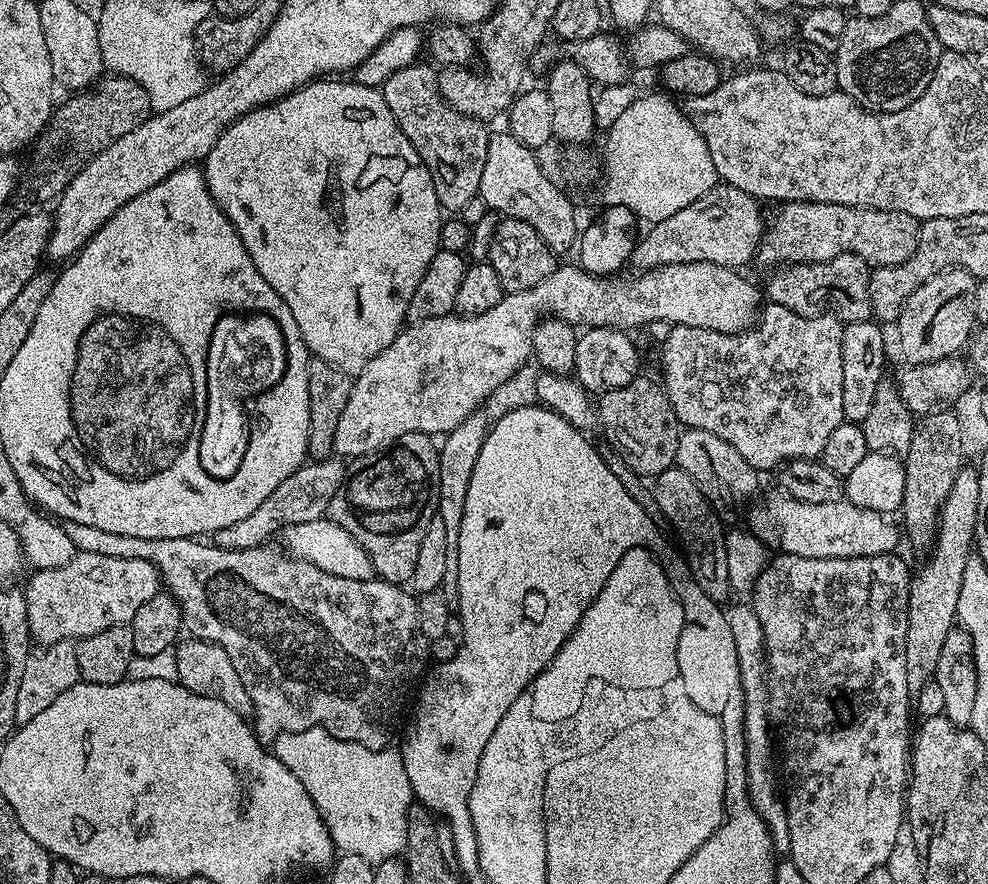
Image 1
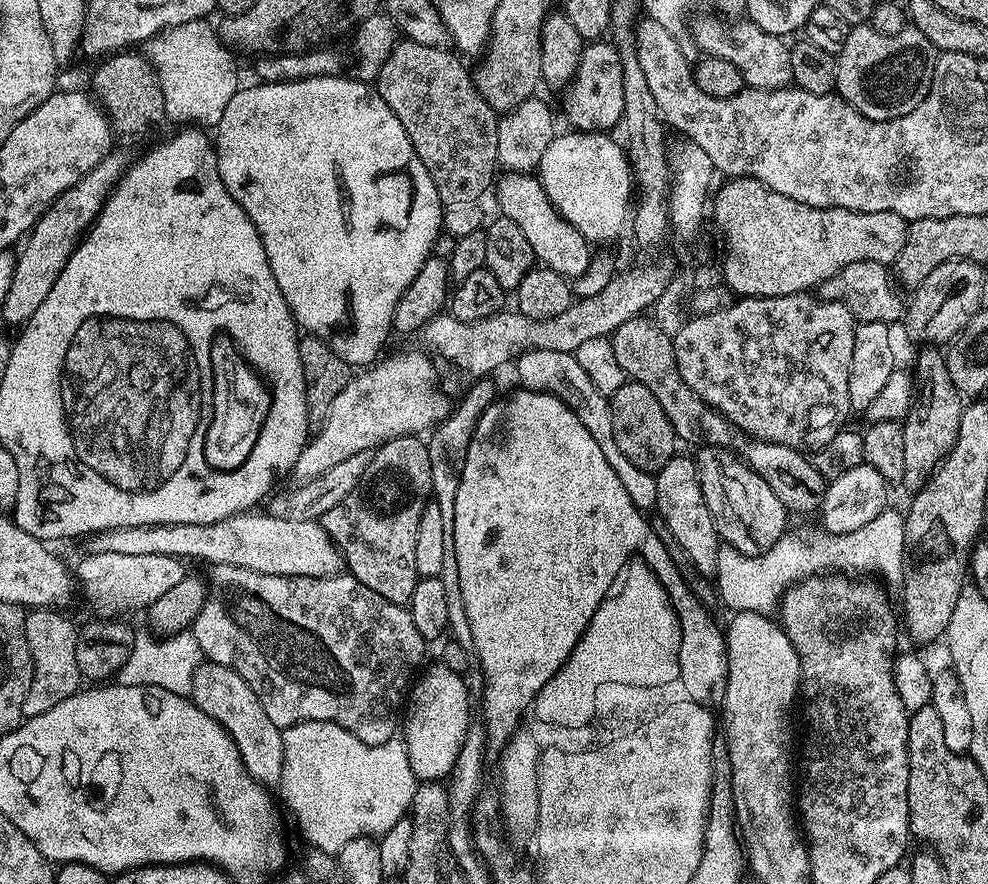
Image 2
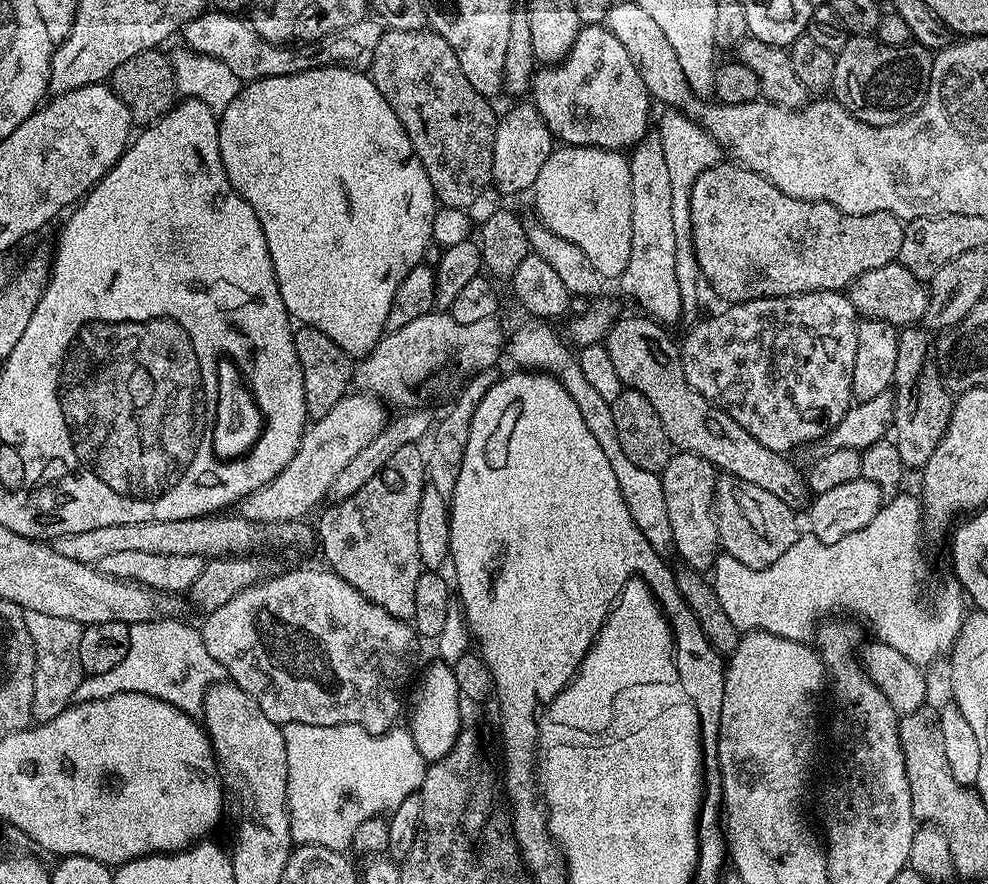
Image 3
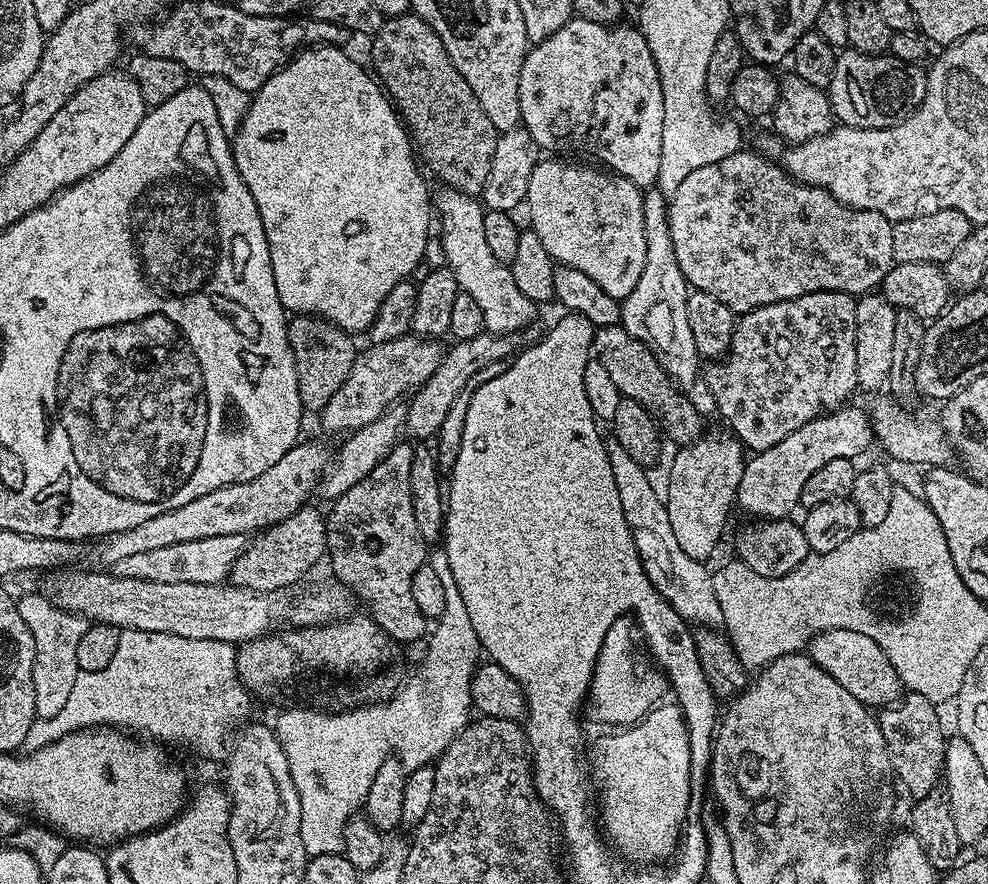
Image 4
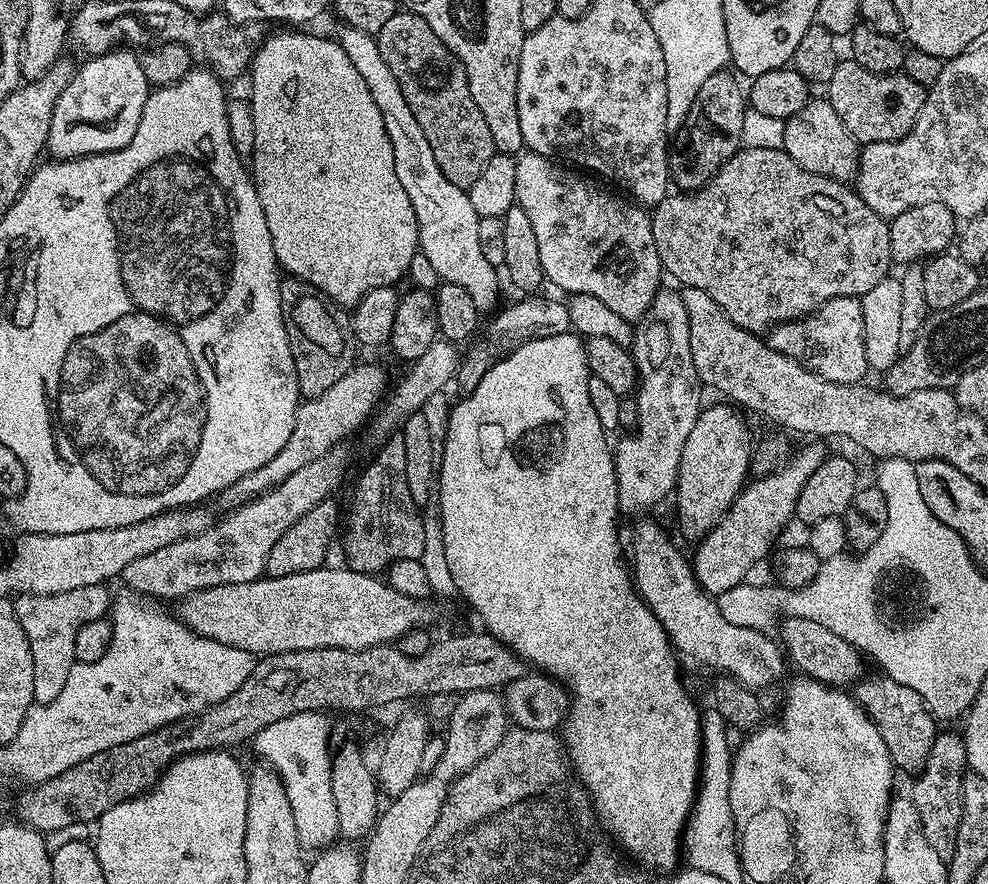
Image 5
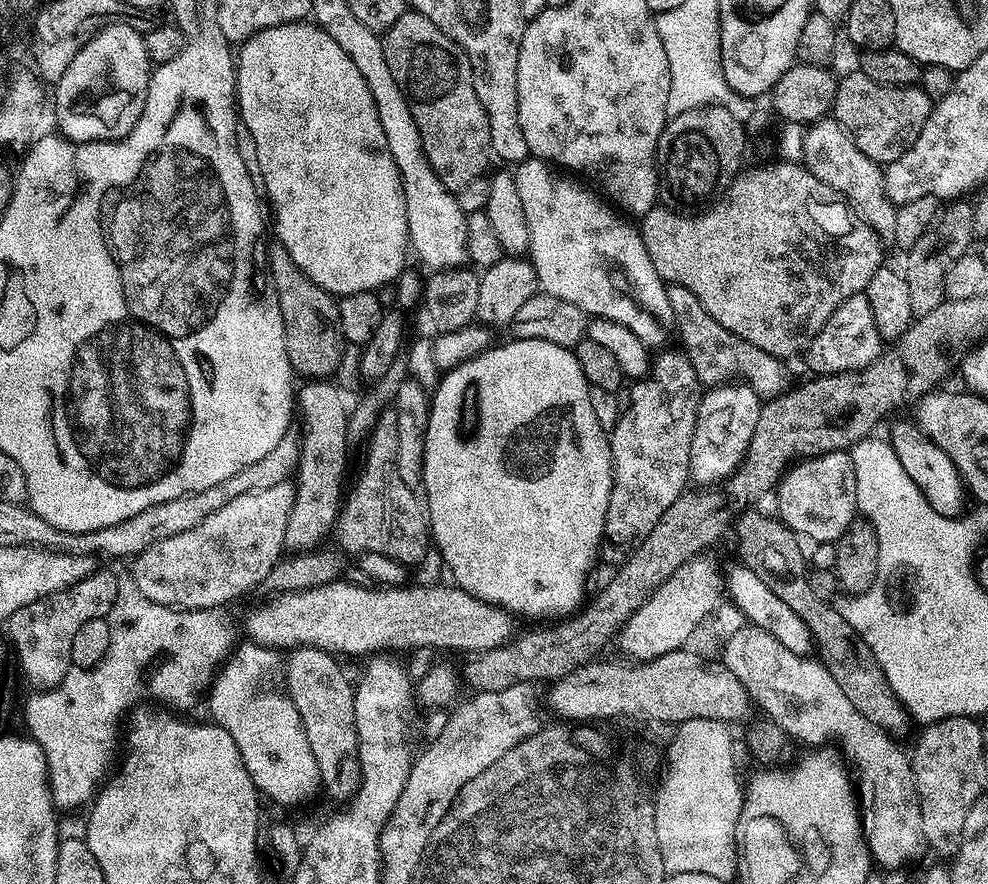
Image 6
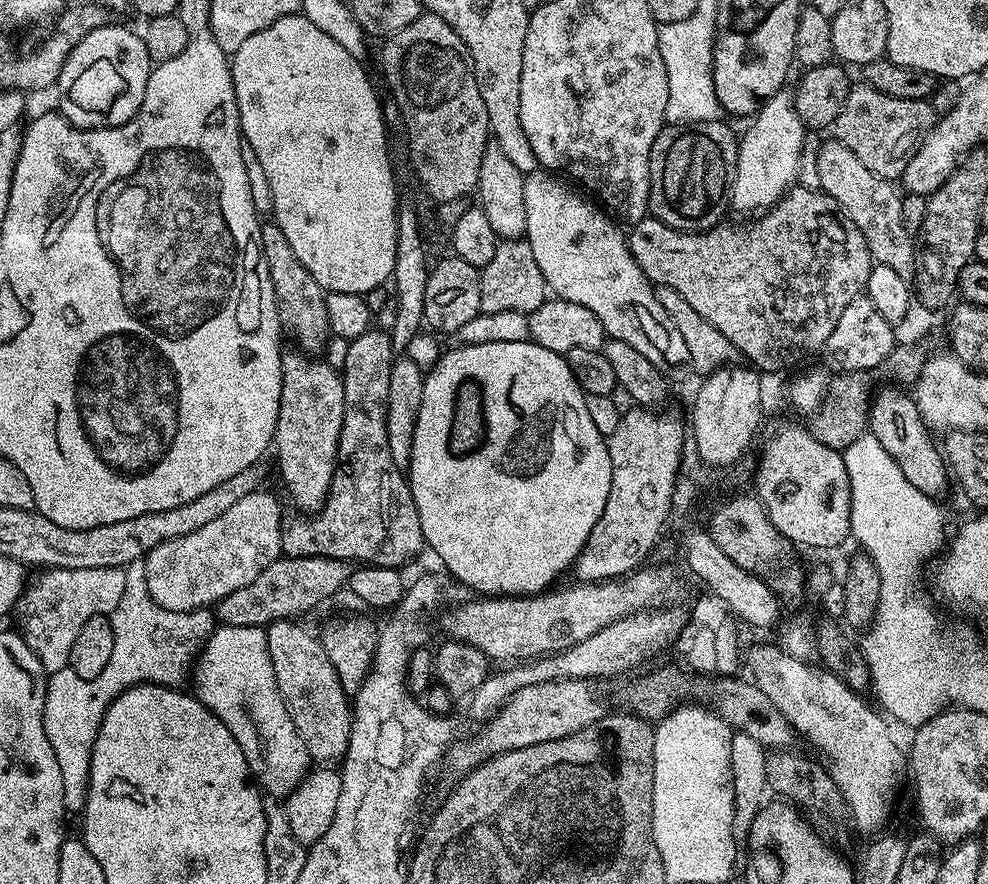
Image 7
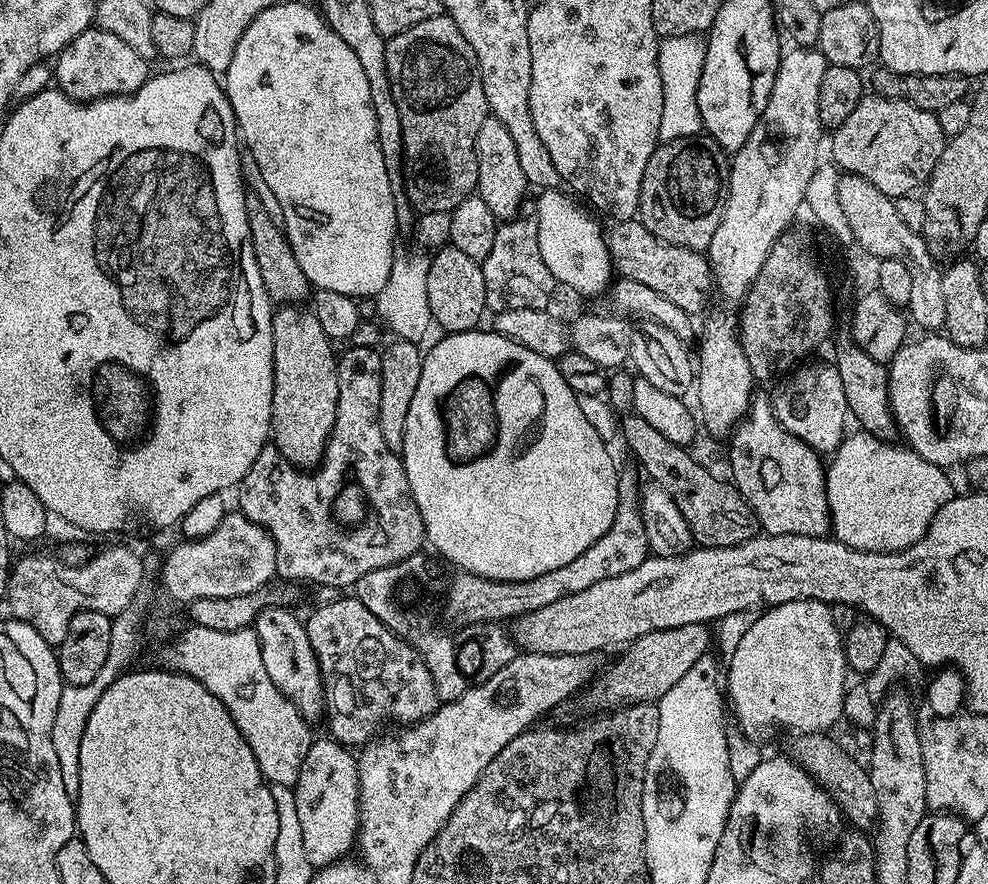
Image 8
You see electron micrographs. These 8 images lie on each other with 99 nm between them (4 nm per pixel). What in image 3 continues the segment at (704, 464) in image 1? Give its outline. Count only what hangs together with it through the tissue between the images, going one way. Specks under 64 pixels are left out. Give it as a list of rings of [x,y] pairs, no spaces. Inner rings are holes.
[[[731,474],[721,475],[716,481],[714,511],[721,549],[738,558],[742,566],[769,568],[802,535],[802,529],[796,525],[797,513],[782,502],[782,498],[770,494],[770,490],[762,490],[762,486],[754,486],[754,482],[746,482]]]

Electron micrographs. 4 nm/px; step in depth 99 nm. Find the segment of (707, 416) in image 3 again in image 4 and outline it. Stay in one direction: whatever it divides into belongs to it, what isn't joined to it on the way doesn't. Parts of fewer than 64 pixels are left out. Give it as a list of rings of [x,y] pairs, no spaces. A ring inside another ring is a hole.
[[[619,324],[596,328],[592,334],[591,351],[595,360],[606,366],[606,371],[610,373],[614,386],[618,386],[621,397],[634,399],[648,413],[658,418],[664,428],[668,427],[667,439],[669,436],[676,446],[693,444],[705,435],[706,428],[699,410],[684,397],[687,395],[672,383],[672,379],[666,374],[666,370],[662,370],[658,358],[654,358],[651,350],[642,342],[635,340],[625,328]]]

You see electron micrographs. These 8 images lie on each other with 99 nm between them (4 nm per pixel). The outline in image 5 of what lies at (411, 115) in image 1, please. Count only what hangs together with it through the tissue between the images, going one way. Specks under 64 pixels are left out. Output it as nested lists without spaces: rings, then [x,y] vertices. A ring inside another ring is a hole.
[[[398,10],[375,37],[386,66],[390,66],[394,78],[398,78],[402,94],[406,94],[406,102],[410,102],[410,110],[414,110],[414,118],[418,118],[426,142],[430,142],[430,150],[434,150],[442,174],[459,188],[467,190],[474,186],[482,170],[486,170],[486,162],[497,155],[497,150],[486,127],[486,118],[482,118],[482,110],[478,110],[474,98],[470,98],[462,62],[421,16],[407,10]]]

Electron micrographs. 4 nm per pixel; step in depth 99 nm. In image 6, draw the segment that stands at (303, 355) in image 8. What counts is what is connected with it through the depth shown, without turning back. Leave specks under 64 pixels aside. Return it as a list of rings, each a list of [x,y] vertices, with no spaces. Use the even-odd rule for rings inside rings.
[[[308,382],[298,392],[298,412],[304,415],[304,428],[302,427],[302,451],[298,471],[295,473],[296,501],[290,510],[290,518],[286,522],[285,549],[292,554],[301,554],[319,549],[320,544],[328,536],[328,531],[335,529],[342,507],[342,492],[340,496],[340,483],[344,480],[344,470],[348,466],[348,416],[350,404],[344,401],[344,392],[336,382]]]

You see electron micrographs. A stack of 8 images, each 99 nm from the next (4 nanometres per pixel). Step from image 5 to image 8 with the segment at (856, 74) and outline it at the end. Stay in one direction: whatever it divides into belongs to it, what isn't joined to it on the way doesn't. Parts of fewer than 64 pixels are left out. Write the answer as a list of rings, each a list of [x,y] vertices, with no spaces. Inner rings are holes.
[[[865,94],[858,106],[854,106],[850,118],[835,128],[831,136],[831,159],[836,167],[866,178],[882,194],[893,198],[913,195],[927,185],[946,143],[937,113],[875,94]]]

